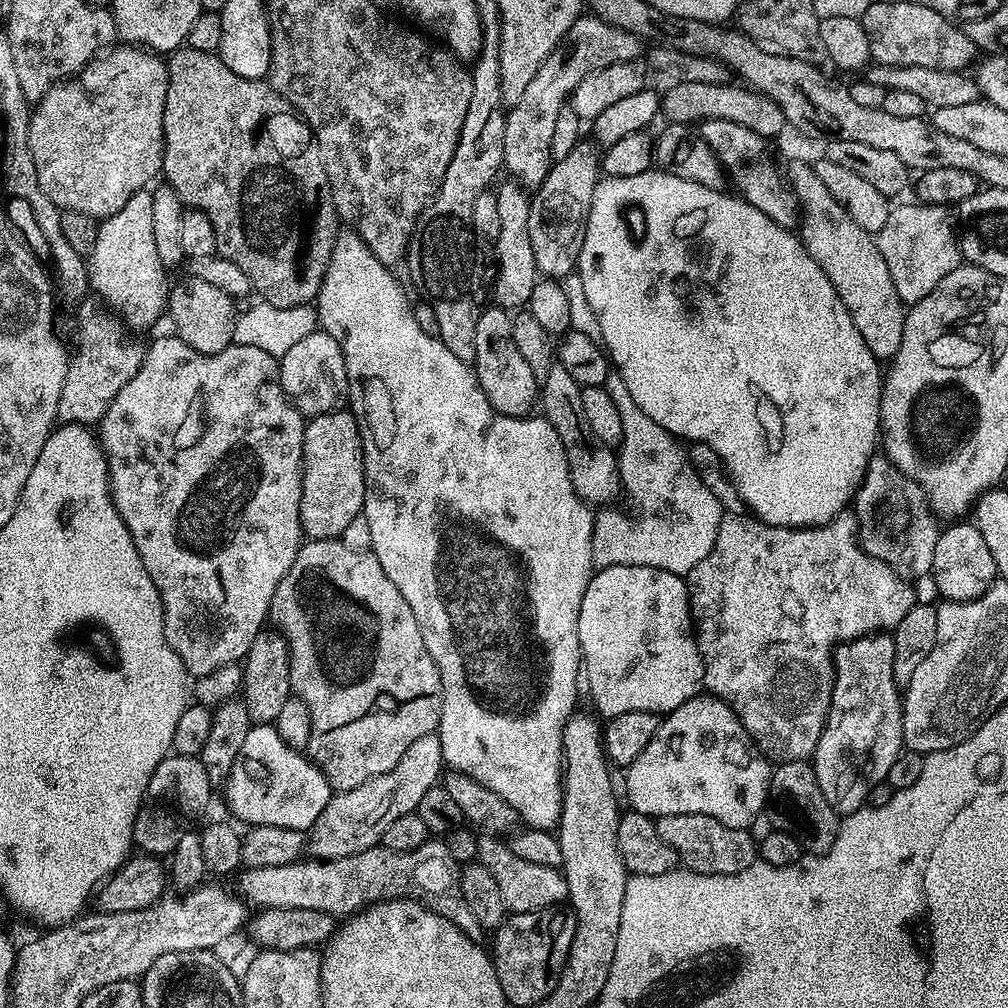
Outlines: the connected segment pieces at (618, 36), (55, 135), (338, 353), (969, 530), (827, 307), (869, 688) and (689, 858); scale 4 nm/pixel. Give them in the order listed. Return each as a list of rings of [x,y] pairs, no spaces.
[[[581,14],[565,34],[564,43],[551,52],[546,62],[542,62],[542,66],[538,66],[538,74],[530,78],[530,86],[526,86],[522,98],[518,98],[518,102],[507,109],[503,162],[506,172],[508,168],[510,175],[517,176],[512,178],[521,185],[539,186],[552,164],[550,141],[553,139],[558,114],[569,103],[575,88],[587,75],[604,67],[639,61],[642,56],[640,47],[640,37],[618,26],[610,26],[594,15]]]
[[[120,46],[115,50],[109,51],[101,58],[94,60],[75,80],[52,88],[39,101],[28,121],[28,149],[34,162],[36,185],[39,186],[43,196],[57,210],[81,212],[95,220],[108,219],[114,214],[118,214],[118,210],[122,210],[122,206],[126,206],[126,202],[130,202],[130,198],[135,192],[145,191],[149,187],[148,183],[155,176],[159,177],[161,175],[164,167],[164,107],[166,106],[167,85],[168,65],[163,59],[152,55],[149,51],[143,50],[138,46]]]
[[[317,330],[306,334],[306,338],[302,338],[302,342],[297,342],[291,350],[286,350],[284,356],[278,360],[278,383],[284,389],[285,396],[288,397],[293,408],[305,418],[320,416],[323,412],[331,412],[337,407],[336,404],[336,384],[332,381],[332,375],[338,372],[332,364],[328,364],[328,360],[339,361],[342,356],[342,344],[337,337],[330,335],[323,330]]]
[[[952,522],[948,529],[941,531],[936,538],[934,554],[932,555],[932,571],[930,580],[936,583],[938,591],[944,595],[943,599],[948,602],[963,602],[965,600],[976,600],[997,579],[998,573],[994,554],[990,554],[990,546],[986,546],[986,538],[982,538],[982,530],[975,523],[960,524],[964,522]]]
[[[649,170],[642,174],[634,174],[630,178],[609,177],[601,179],[594,190],[594,198],[590,206],[588,225],[582,242],[582,250],[580,251],[578,273],[581,276],[586,300],[594,312],[594,318],[598,320],[598,325],[601,326],[601,341],[606,349],[611,367],[622,378],[626,390],[630,390],[630,398],[634,398],[638,410],[642,410],[642,414],[646,414],[646,418],[650,418],[658,426],[662,426],[671,436],[677,437],[681,441],[704,443],[706,446],[710,446],[712,451],[719,456],[719,461],[726,469],[728,476],[731,477],[732,484],[737,488],[740,499],[748,508],[750,506],[756,511],[755,519],[757,521],[770,524],[773,528],[814,528],[822,524],[828,524],[834,517],[841,515],[847,509],[844,508],[847,504],[849,507],[853,503],[855,494],[860,489],[860,483],[864,481],[868,464],[877,451],[878,437],[881,435],[882,364],[881,361],[876,359],[876,355],[868,349],[862,334],[858,334],[858,330],[854,326],[842,298],[838,298],[830,278],[826,278],[826,274],[822,274],[822,266],[818,266],[818,262],[814,262],[814,258],[810,258],[808,251],[802,247],[801,237],[793,234],[789,229],[778,227],[754,206],[747,204],[739,195],[731,194],[732,196],[727,196],[726,193],[727,191],[724,190],[707,189],[706,186],[698,185],[688,176],[675,176],[671,170]]]
[[[869,634],[837,644],[832,666],[832,701],[810,763],[816,769],[816,787],[825,805],[833,813],[847,814],[857,812],[862,807],[875,784],[887,781],[890,766],[894,766],[894,762],[900,757],[904,748],[902,692],[894,678],[894,642],[891,635]]]
[[[674,814],[655,821],[656,835],[665,849],[677,852],[684,859],[683,867],[698,876],[733,876],[751,866],[758,848],[742,828],[723,828],[716,820],[702,814]]]

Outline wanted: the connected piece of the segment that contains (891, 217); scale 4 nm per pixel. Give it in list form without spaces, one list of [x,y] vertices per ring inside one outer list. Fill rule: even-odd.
[[[911,202],[900,204],[891,209],[886,218],[886,226],[876,236],[876,244],[880,247],[882,258],[886,258],[886,266],[890,270],[890,278],[898,290],[905,305],[917,304],[946,274],[961,267],[962,257],[958,243],[957,229],[952,229],[948,221],[947,207],[939,204]]]

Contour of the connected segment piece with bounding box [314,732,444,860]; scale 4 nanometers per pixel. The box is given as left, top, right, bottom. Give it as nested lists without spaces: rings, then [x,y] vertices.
[[[431,732],[418,738],[418,742],[414,742],[414,746],[410,746],[410,750],[406,750],[406,754],[402,754],[402,758],[398,758],[398,766],[394,766],[394,770],[390,770],[378,778],[370,778],[366,782],[362,782],[362,786],[349,792],[336,792],[324,803],[322,814],[318,814],[316,819],[314,825],[314,833],[316,832],[315,855],[322,860],[333,860],[364,852],[367,848],[377,847],[386,826],[390,826],[390,822],[395,822],[397,818],[402,818],[402,814],[415,812],[418,802],[422,802],[422,794],[426,794],[426,790],[437,787],[439,780],[436,779],[440,776],[443,761],[444,755],[439,735],[436,732]]]

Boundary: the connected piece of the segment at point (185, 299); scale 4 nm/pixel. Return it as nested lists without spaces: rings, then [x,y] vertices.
[[[196,274],[189,280],[180,280],[177,284],[175,281],[171,285],[166,312],[169,317],[172,315],[175,335],[180,337],[182,343],[204,356],[213,356],[233,347],[238,308],[232,304],[235,304],[233,297],[205,280],[203,275]]]

